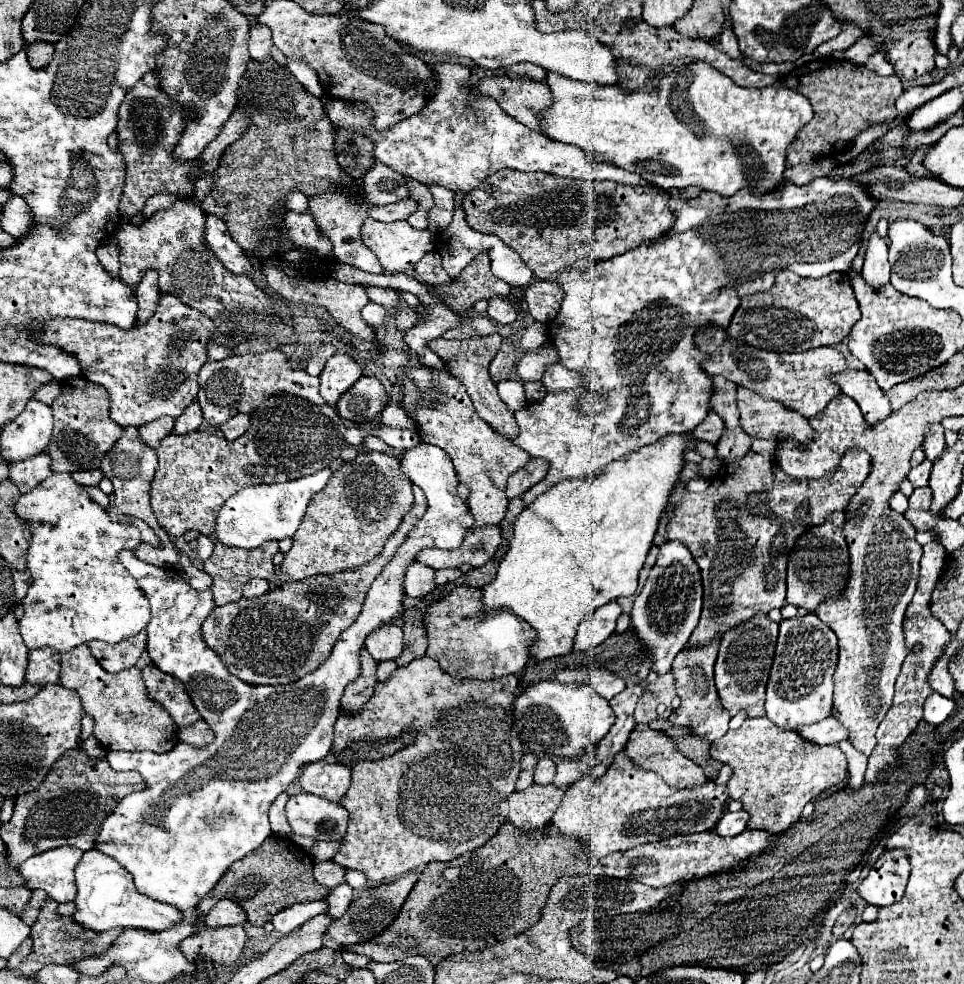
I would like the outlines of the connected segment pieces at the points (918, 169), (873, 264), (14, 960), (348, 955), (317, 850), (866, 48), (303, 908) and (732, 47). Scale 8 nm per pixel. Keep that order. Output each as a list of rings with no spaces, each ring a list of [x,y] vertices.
[[[928,144],[926,148],[918,148],[918,152],[912,154],[910,162],[906,164],[906,170],[910,172],[910,176],[914,176],[914,178],[930,178],[930,172],[926,172],[926,166],[922,164],[922,160],[924,160],[924,154],[926,154],[932,146],[934,146],[934,144]]]
[[[876,232],[868,240],[868,248],[866,248],[866,256],[864,256],[862,278],[874,290],[878,290],[878,288],[882,288],[882,286],[886,286],[890,282],[888,246],[886,246],[884,238],[880,238]]]
[[[26,938],[22,944],[20,944],[20,948],[8,958],[8,968],[16,968],[28,954],[30,954],[30,950],[32,950],[32,938]]]
[[[344,952],[342,954],[342,960],[352,966],[352,968],[366,968],[372,960],[368,956],[360,956],[360,954],[352,954],[352,952]]]
[[[336,840],[336,842],[314,842],[314,846],[310,848],[310,854],[314,856],[316,862],[330,860],[330,858],[334,858],[334,854],[338,852],[340,844],[342,844],[340,840]]]
[[[858,38],[846,52],[846,60],[854,62],[854,64],[864,64],[864,60],[878,50],[878,44],[874,44],[874,38]]]
[[[324,900],[316,902],[304,902],[304,904],[294,904],[274,916],[274,928],[282,934],[290,934],[296,928],[300,928],[308,918],[318,916],[328,910],[328,904]]]
[[[726,28],[726,30],[720,34],[720,44],[722,44],[722,50],[724,50],[730,58],[736,58],[736,60],[744,62],[744,56],[742,56],[742,52],[740,52],[740,48],[738,48],[736,36],[734,36],[734,32],[732,32],[730,28]]]

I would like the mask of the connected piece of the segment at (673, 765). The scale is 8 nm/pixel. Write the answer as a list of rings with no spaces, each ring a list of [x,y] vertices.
[[[636,726],[632,730],[626,746],[624,746],[624,752],[632,760],[634,766],[656,772],[666,784],[672,784],[678,790],[694,788],[694,786],[700,786],[700,784],[706,782],[706,776],[704,776],[702,768],[698,768],[692,760],[682,756],[682,752],[678,752],[678,746],[662,730],[652,730],[648,726]]]

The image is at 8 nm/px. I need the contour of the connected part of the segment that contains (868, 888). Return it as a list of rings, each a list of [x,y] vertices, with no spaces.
[[[886,850],[858,886],[858,894],[878,908],[898,902],[904,894],[910,864],[904,850]]]

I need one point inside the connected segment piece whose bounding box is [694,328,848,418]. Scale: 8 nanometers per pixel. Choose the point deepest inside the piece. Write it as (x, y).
(803, 382)

